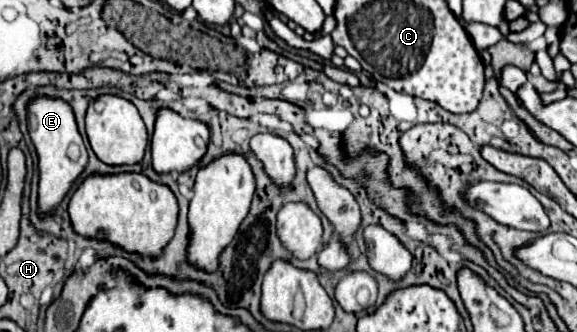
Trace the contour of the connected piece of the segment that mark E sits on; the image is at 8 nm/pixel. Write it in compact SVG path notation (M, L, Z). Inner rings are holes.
M51 96L31 98L31 102L27 104L27 126L39 156L39 212L47 214L55 210L55 206L63 200L63 196L71 188L73 180L83 172L87 164L87 150L77 130L73 108L63 98L51 98ZM71 144L79 146L79 158L75 160L69 156Z

